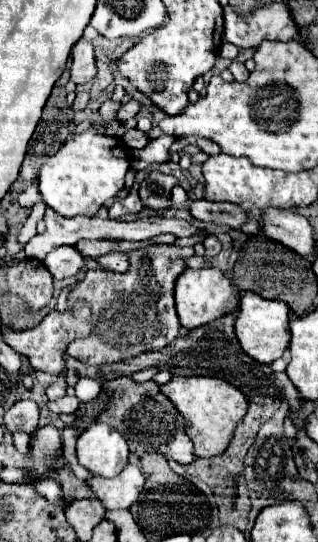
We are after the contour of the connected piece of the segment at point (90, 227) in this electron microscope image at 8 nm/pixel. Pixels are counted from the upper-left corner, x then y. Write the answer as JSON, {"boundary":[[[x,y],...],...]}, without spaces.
{"boundary":[[[46,208],[44,214],[46,220],[46,230],[44,234],[36,234],[28,244],[26,244],[26,256],[28,258],[36,258],[36,260],[44,260],[46,254],[56,248],[56,246],[74,246],[78,240],[148,240],[152,236],[160,236],[160,234],[174,234],[176,238],[184,238],[184,236],[194,236],[200,234],[202,230],[192,226],[186,220],[178,220],[178,218],[162,218],[162,216],[152,216],[152,218],[140,218],[136,222],[118,222],[112,218],[98,218],[98,216],[76,216],[76,218],[64,218],[60,214],[56,214],[52,208]]]}

